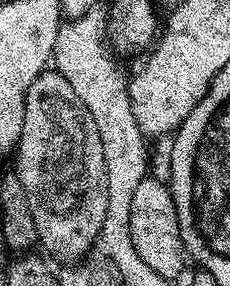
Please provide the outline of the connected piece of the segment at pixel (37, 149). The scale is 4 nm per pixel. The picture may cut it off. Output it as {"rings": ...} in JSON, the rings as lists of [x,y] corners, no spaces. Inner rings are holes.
{"rings":[[[57,70],[41,72],[26,89],[24,126],[16,145],[16,175],[28,198],[38,244],[62,262],[85,257],[100,234],[108,210],[108,174],[104,170],[104,146],[92,114],[76,98],[76,90]]]}

